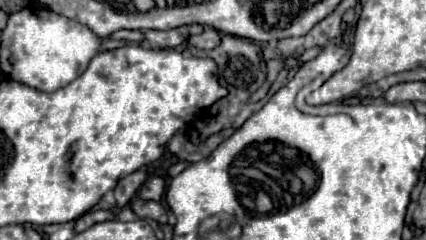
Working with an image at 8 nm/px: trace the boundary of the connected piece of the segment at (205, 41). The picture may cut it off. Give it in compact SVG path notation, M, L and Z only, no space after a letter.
M204 26L204 32L188 38L188 44L196 46L196 48L216 48L220 44L220 34L214 28Z

